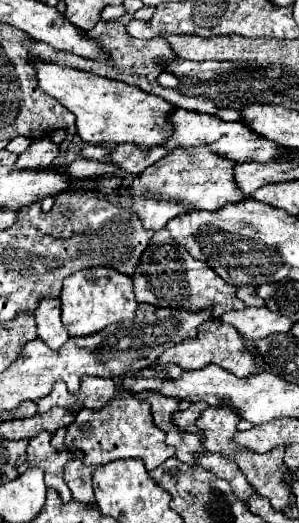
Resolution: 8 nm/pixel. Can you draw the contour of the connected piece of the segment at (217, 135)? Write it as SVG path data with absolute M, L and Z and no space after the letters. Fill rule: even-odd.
M176 108L176 114L172 114L172 124L174 124L174 134L172 140L168 140L166 150L176 150L176 148L196 148L196 146L208 146L214 152L220 152L222 156L228 156L232 162L248 162L248 160L260 160L268 162L274 156L280 156L280 150L276 148L274 142L264 140L262 136L256 136L248 126L242 122L224 122L218 116L210 114L198 114L198 112L188 112L182 108Z

